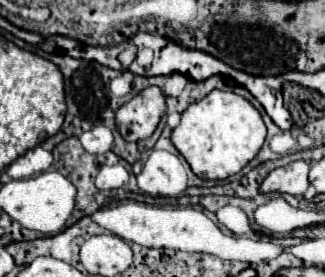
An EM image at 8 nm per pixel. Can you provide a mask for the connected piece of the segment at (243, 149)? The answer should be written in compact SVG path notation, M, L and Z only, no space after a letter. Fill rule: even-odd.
M211 90L205 98L193 102L181 114L179 126L173 128L173 132L171 132L171 142L183 154L183 158L189 162L191 170L199 178L203 178L203 180L225 180L225 178L237 174L247 162L251 162L257 156L259 148L265 142L265 134L267 134L267 128L263 124L263 118L261 118L259 110L249 100L245 100L243 96L239 96L235 92Z

